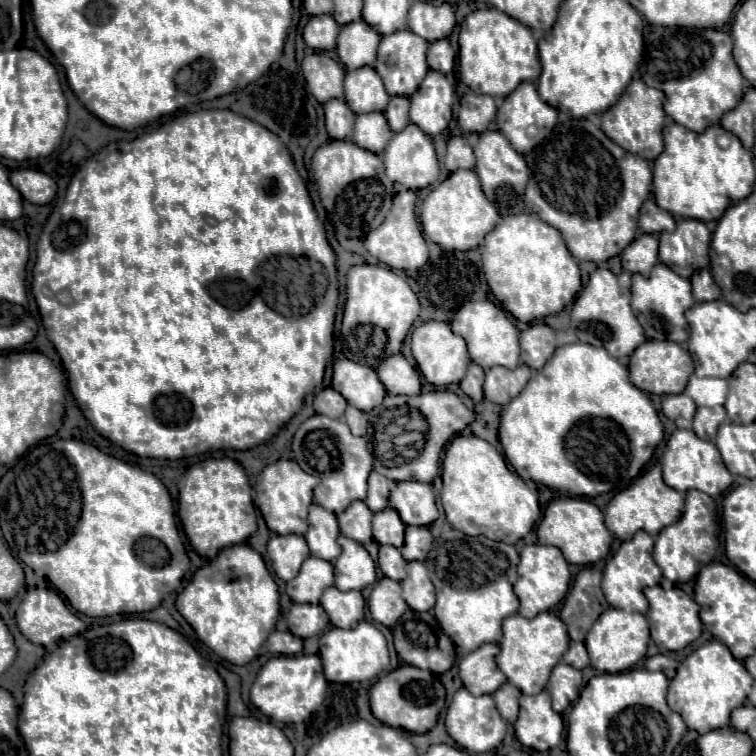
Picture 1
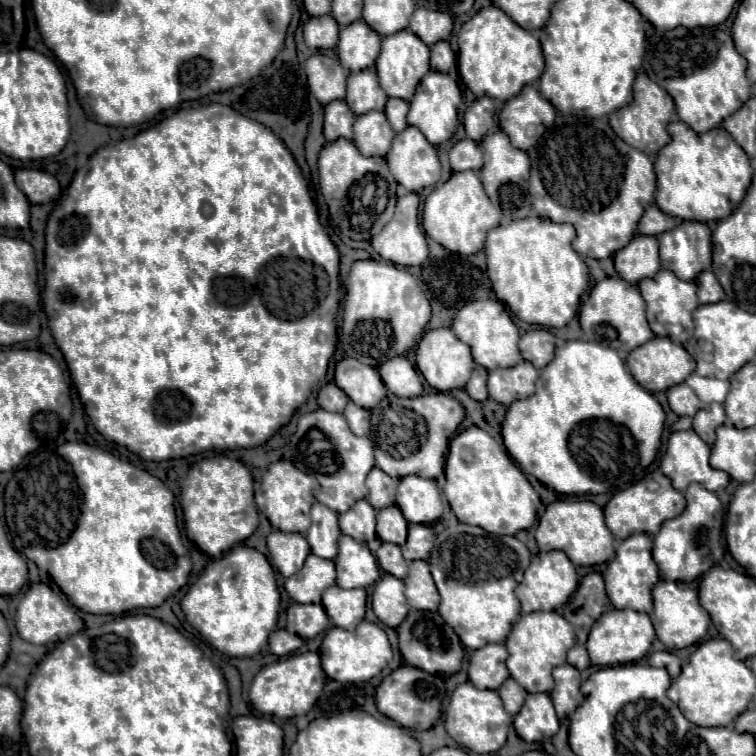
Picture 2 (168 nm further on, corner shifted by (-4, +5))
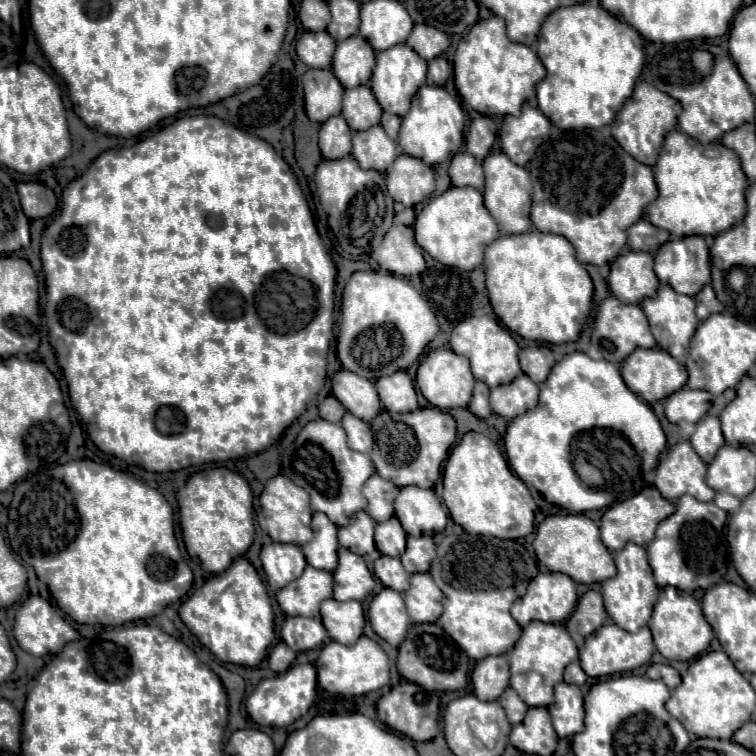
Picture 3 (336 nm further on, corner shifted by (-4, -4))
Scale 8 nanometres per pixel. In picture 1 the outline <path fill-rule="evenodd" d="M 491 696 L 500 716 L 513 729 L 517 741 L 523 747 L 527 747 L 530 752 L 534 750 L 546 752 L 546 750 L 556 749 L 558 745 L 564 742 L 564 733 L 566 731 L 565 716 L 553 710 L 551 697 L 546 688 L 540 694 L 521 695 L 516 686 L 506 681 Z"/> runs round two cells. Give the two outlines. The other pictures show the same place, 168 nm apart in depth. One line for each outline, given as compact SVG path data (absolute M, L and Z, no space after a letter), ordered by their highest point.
M507 681L505 684L502 684L496 692L491 694L500 716L502 716L510 726L516 723L517 716L519 715L520 695L520 690Z
M545 688L536 695L520 695L519 715L511 726L517 741L530 752L546 752L564 742L565 716L555 712Z

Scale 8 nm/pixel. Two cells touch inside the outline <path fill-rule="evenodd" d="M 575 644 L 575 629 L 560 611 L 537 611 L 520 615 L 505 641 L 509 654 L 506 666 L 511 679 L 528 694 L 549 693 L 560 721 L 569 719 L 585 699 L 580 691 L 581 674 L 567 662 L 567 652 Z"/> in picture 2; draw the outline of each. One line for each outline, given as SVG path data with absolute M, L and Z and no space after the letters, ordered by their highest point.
M537 611L520 615L505 641L509 654L506 666L511 679L514 679L528 694L550 694L555 687L553 669L567 662L567 652L575 644L577 644L575 629L560 611Z
M568 662L553 669L555 687L549 696L560 721L569 719L585 699L580 691L580 675L576 667L572 667Z

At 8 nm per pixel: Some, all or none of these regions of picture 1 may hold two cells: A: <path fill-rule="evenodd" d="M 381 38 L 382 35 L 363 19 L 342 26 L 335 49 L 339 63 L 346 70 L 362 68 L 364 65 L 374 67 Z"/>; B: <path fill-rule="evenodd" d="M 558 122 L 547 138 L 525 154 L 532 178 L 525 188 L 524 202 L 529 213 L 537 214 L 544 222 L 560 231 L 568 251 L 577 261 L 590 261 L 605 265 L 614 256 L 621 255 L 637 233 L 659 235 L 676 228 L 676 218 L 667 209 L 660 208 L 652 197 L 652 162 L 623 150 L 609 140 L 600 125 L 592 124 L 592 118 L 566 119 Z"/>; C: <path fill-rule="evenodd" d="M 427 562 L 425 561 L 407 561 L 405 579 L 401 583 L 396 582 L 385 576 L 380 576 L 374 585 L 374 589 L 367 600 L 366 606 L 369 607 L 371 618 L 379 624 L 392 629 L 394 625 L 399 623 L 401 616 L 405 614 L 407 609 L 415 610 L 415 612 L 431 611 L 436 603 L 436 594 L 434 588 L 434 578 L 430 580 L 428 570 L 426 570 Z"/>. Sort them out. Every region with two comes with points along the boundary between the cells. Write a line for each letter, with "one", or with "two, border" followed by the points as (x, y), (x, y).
A: one
B: two, border (651, 196), (639, 207), (638, 228), (640, 231)
C: two, border (401, 583), (401, 595), (409, 608)

